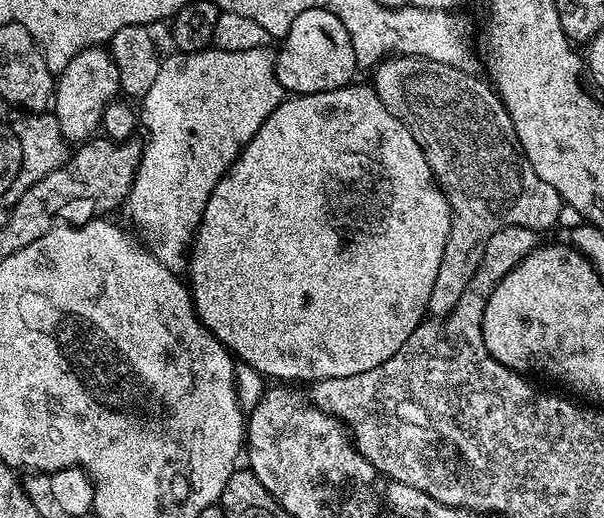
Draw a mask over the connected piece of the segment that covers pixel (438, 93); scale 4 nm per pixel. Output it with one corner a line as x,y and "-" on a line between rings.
387,57
373,73
374,92
412,131
428,159
435,182
446,194
450,205
450,234
444,247
444,255
450,260
445,262
444,269
447,274
454,273
450,277
451,293
446,294
446,277
439,275
436,283
432,283
432,295
428,299
429,316
441,319
450,314
456,303
460,303
463,284
476,275
484,247
496,231
509,225
523,225
535,231
555,228
564,202
552,183
544,183
544,179
532,171
532,163
528,163
502,98
487,82
486,86
484,82
469,77
471,74
467,70
454,69
451,65
423,57

